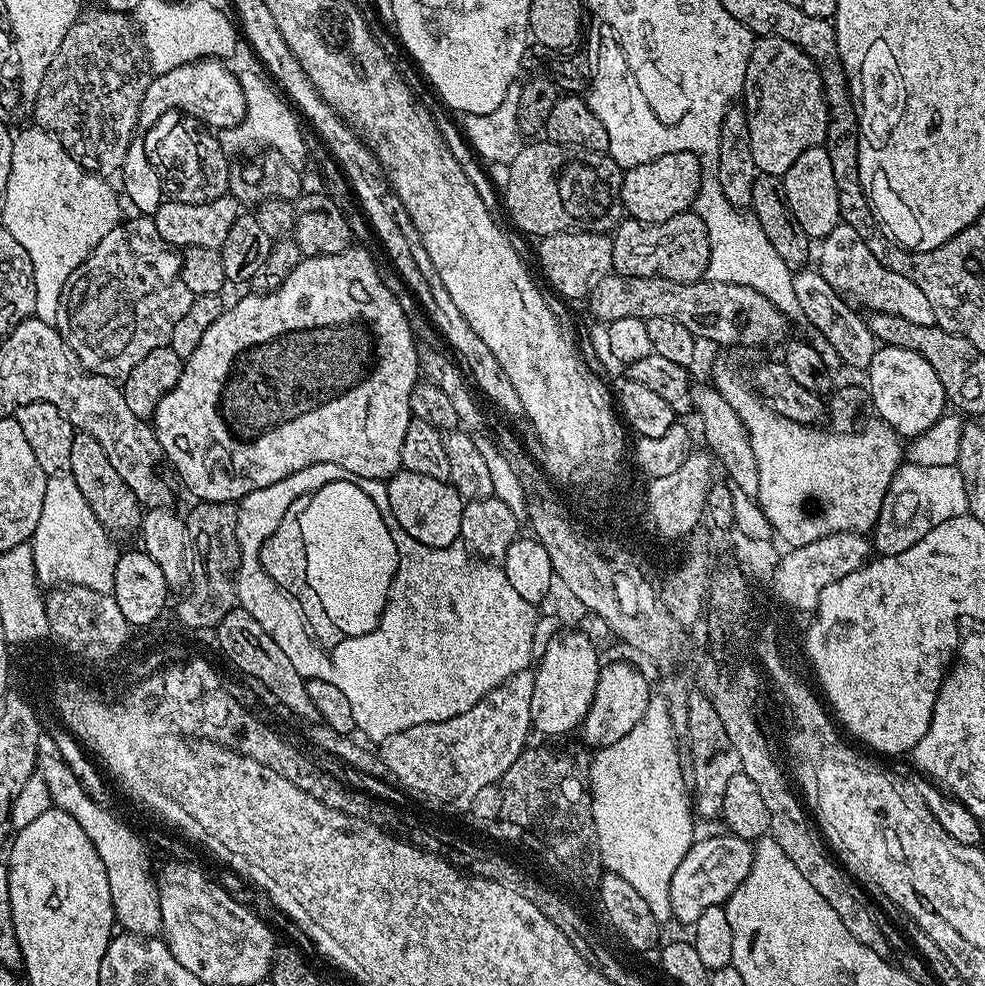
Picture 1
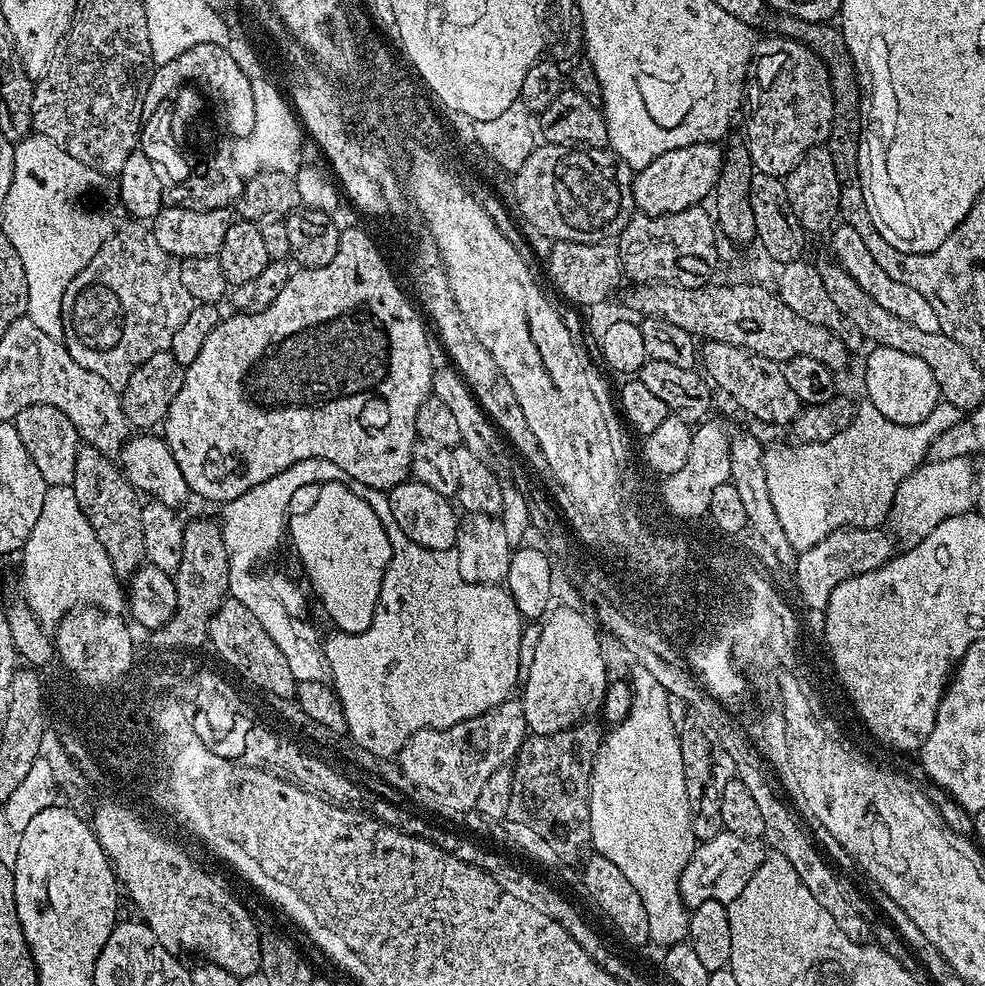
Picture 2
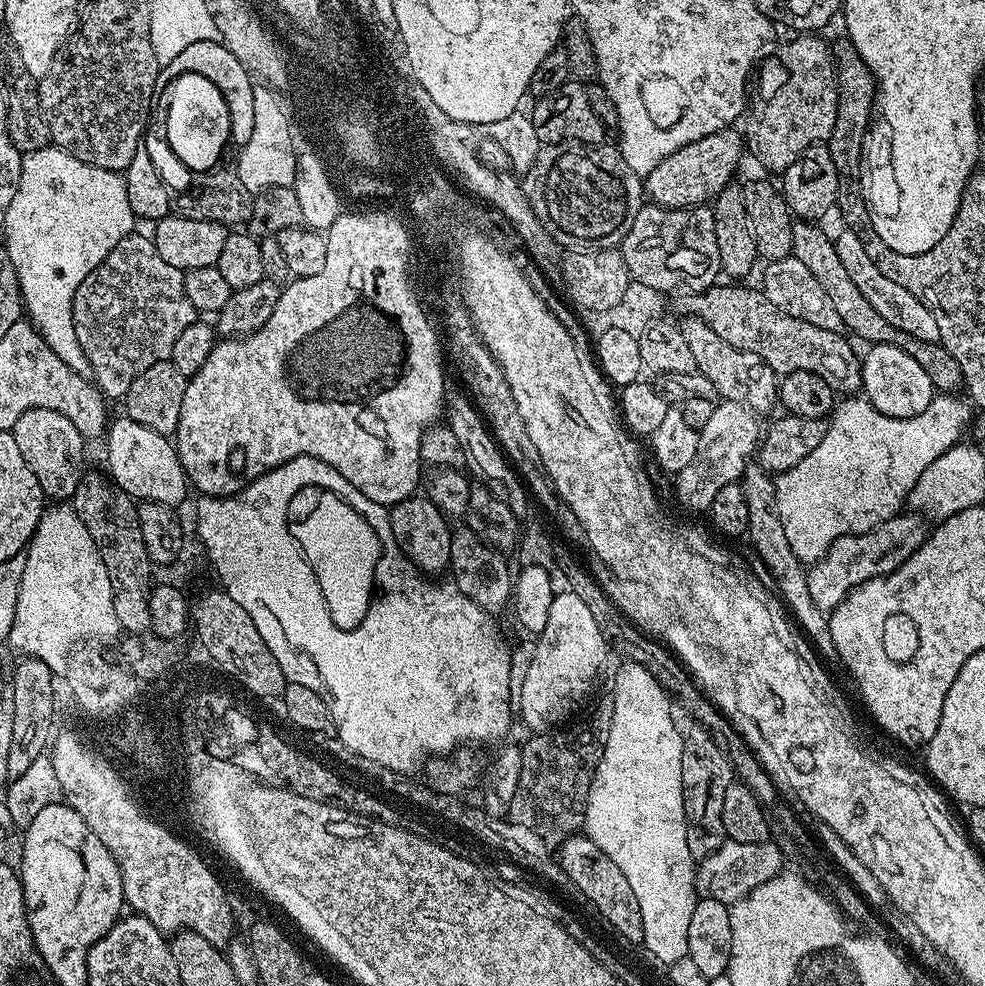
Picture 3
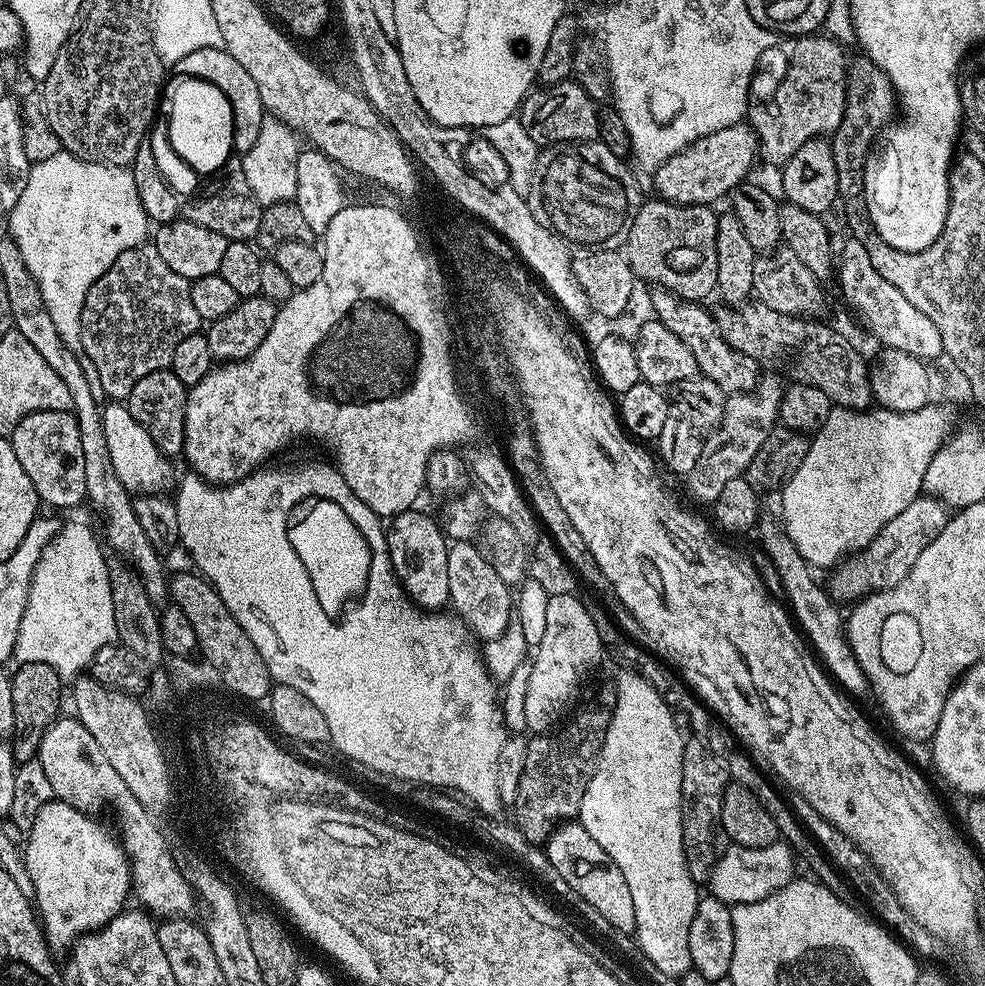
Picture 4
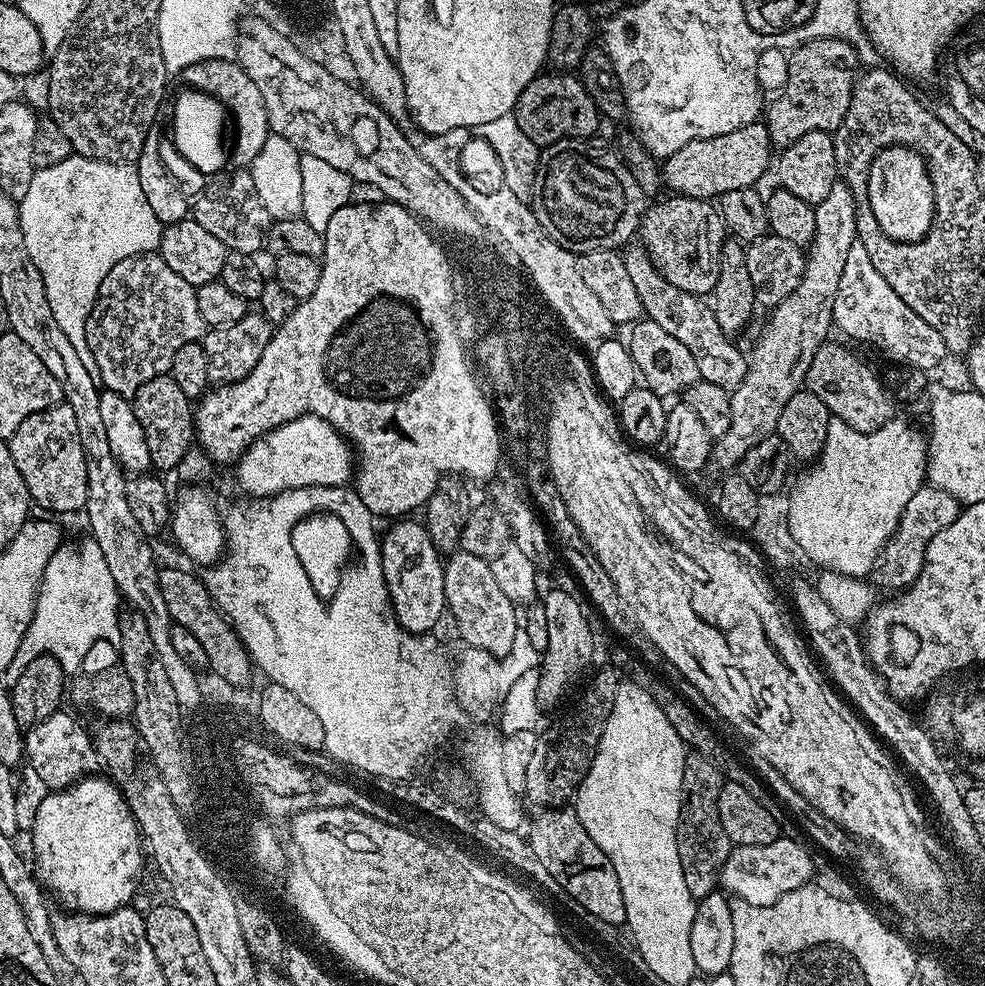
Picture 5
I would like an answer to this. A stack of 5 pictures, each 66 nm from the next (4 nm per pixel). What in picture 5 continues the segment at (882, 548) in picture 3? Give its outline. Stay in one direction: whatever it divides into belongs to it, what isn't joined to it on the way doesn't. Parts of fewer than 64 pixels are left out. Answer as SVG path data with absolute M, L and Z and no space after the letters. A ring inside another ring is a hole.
M925 483L916 491L914 498L906 502L906 510L896 533L888 540L880 559L876 561L876 567L870 573L871 583L880 590L907 589L909 584L916 581L922 570L930 542L934 542L934 534L938 534L938 530L946 530L946 526L950 526L950 522L954 522L954 518L958 518L961 511L962 506L953 496L946 494L946 490L938 490L932 484Z

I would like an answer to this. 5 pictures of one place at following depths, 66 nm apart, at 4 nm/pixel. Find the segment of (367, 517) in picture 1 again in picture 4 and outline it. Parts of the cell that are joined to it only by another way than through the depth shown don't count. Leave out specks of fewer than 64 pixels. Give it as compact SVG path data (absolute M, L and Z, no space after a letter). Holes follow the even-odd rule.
M322 504L304 524L296 526L292 530L292 545L298 553L298 558L301 558L302 564L306 567L307 574L310 575L314 589L318 590L318 596L326 610L330 610L330 612L337 610L340 604L344 603L346 595L357 597L363 591L368 580L372 551L362 537L361 531L350 520L349 515L342 514L336 506Z

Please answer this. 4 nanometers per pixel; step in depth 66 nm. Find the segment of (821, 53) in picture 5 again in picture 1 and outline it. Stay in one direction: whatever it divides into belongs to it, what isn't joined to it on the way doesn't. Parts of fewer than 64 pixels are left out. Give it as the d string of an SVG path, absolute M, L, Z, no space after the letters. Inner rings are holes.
M762 36L753 43L744 75L742 107L748 115L750 150L754 154L754 166L757 173L765 176L783 177L784 172L794 166L798 154L823 145L826 138L828 107L824 101L822 78L806 53L777 36Z

